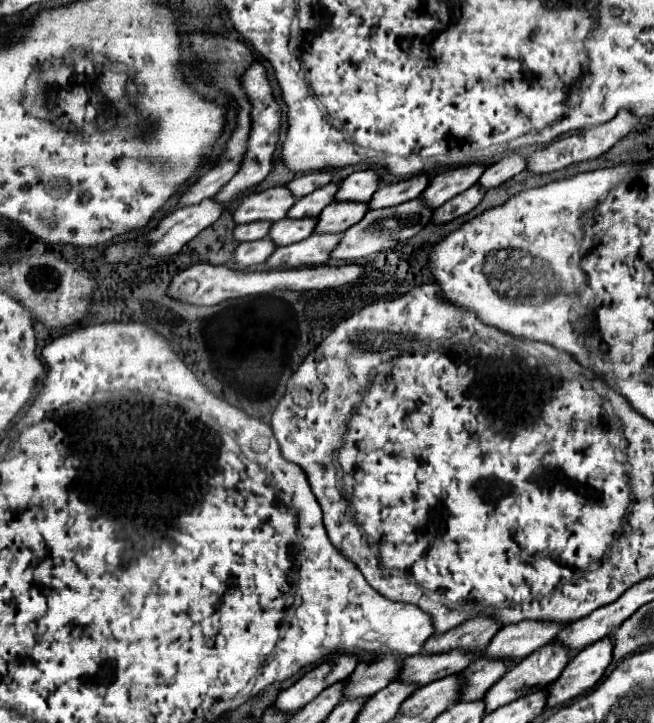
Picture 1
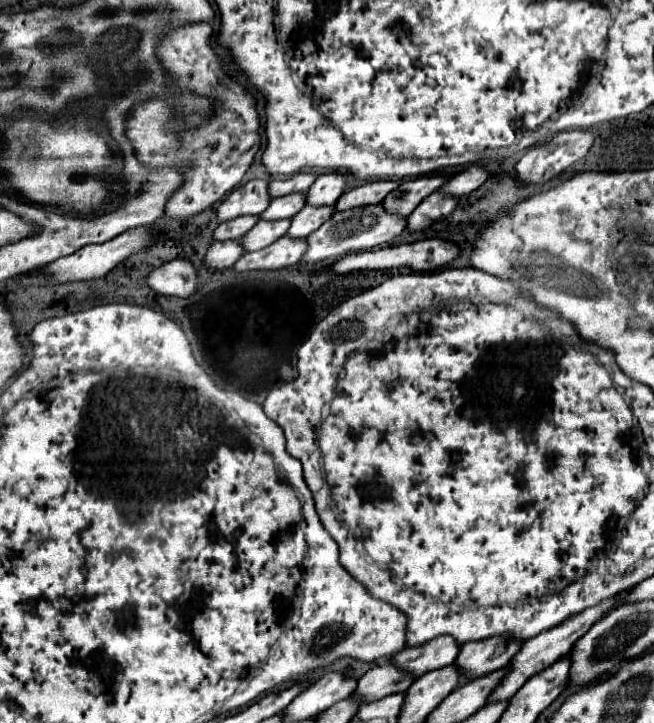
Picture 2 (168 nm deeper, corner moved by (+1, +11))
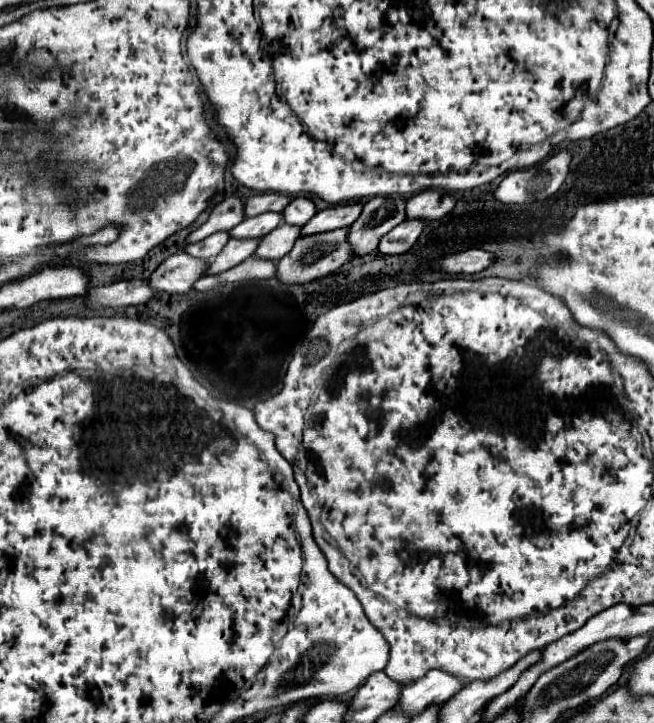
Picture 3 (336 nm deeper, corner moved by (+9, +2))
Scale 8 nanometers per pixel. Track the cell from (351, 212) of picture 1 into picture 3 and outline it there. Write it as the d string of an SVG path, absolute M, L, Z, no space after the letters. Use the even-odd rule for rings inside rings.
M279 224L271 234L261 238L261 244L255 254L261 258L279 260L293 248L293 244L299 240L299 236L301 236L301 226Z

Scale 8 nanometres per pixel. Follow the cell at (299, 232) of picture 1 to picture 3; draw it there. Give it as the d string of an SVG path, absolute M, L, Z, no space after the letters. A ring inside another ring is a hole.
M231 238L231 242L227 242L227 246L223 248L223 252L211 262L211 268L207 270L207 274L219 274L225 272L237 264L241 264L243 260L247 260L249 256L255 254L255 248L259 246L259 238Z

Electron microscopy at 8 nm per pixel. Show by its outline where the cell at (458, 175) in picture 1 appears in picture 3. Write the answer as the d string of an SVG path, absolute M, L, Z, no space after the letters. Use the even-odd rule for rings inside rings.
M401 196L371 198L349 230L349 242L355 246L355 252L369 254L377 250L379 240L405 220L405 204L407 200Z

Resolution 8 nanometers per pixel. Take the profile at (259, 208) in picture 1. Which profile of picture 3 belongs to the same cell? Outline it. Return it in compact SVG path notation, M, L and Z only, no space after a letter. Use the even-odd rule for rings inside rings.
M231 196L231 198L225 198L221 204L217 204L211 214L209 214L209 220L199 226L195 232L191 232L191 236L187 238L189 244L193 242L199 242L215 232L221 232L221 230L233 230L239 222L245 220L245 206L243 206L243 198L237 198L237 196Z

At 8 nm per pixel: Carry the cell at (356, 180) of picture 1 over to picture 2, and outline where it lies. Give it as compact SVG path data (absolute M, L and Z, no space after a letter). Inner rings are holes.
M343 173L319 175L315 179L315 183L309 187L309 191L305 193L307 205L315 205L315 207L335 205L335 201L345 191L345 181L347 181L347 175L343 175Z

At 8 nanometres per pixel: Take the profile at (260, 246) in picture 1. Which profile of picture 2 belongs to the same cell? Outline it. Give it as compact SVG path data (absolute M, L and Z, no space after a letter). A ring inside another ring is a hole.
M213 241L203 257L203 265L211 269L225 269L231 267L241 255L243 249L239 241Z

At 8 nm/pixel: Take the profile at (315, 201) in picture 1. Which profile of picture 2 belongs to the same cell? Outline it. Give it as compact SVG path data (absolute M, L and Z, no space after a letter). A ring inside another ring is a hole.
M291 193L285 197L277 197L271 201L271 205L259 215L259 219L291 219L295 213L299 213L305 207L305 195L303 193Z

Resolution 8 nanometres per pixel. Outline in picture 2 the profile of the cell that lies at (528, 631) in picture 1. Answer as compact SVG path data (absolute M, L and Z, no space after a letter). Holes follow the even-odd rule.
M495 637L489 641L467 643L459 649L455 665L465 679L475 679L503 669L511 657L519 651L519 643L509 637Z

